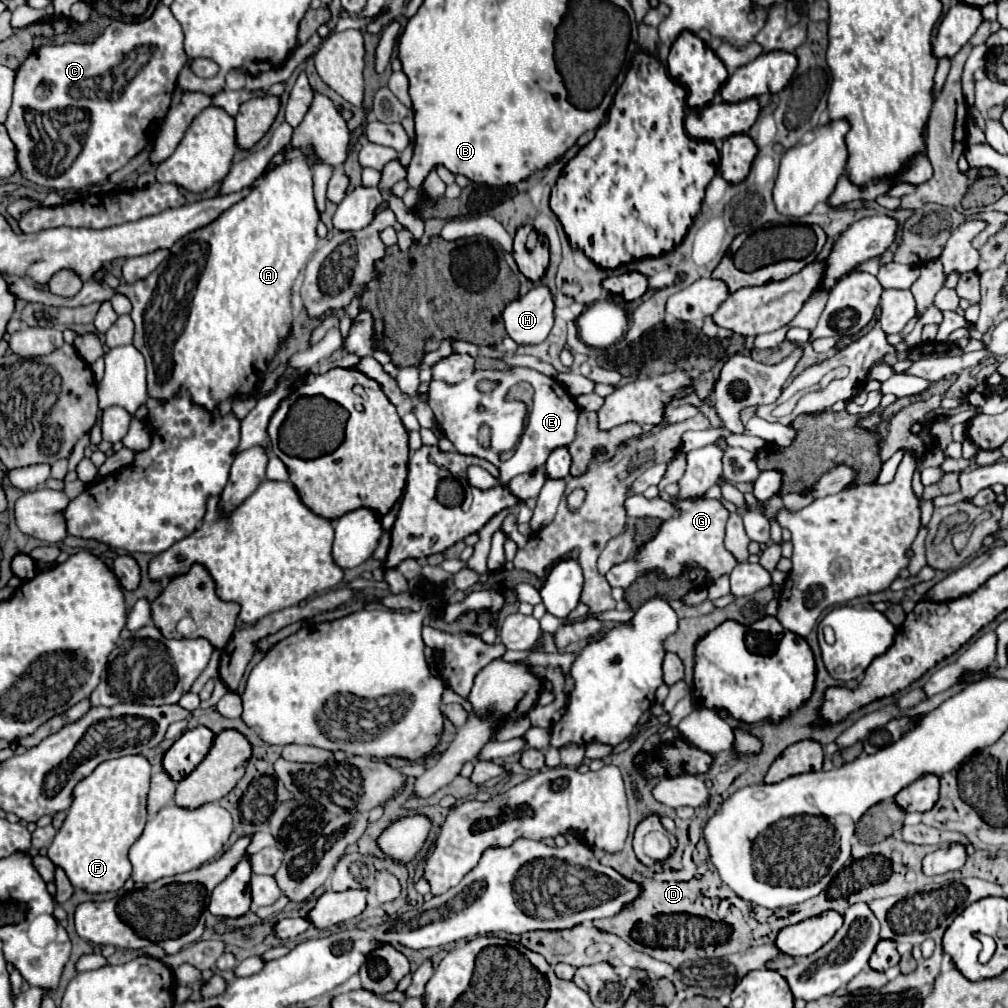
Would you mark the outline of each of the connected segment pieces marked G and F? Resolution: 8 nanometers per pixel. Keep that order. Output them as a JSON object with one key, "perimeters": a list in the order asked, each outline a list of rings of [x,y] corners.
{"perimeters":[[[[707,445],[703,449],[693,449],[687,453],[687,471],[681,477],[679,493],[673,499],[673,505],[679,509],[679,515],[661,521],[653,539],[637,547],[633,557],[619,565],[613,565],[607,571],[605,577],[611,587],[627,589],[637,577],[647,575],[651,571],[661,571],[667,579],[675,579],[681,577],[687,569],[703,569],[707,573],[707,579],[711,581],[733,571],[737,561],[724,545],[729,511],[719,499],[705,499],[705,491],[713,487],[721,475],[721,457],[723,451],[717,445]]],[[[127,755],[121,759],[101,763],[89,777],[77,783],[73,791],[73,803],[67,811],[67,819],[57,831],[47,857],[65,871],[71,885],[87,893],[119,891],[131,877],[131,863],[127,857],[129,847],[139,839],[147,823],[147,789],[149,789],[151,765],[143,755]]]]}

